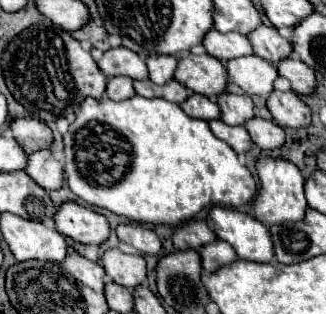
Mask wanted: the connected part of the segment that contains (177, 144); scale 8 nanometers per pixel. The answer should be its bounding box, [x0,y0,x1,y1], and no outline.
[64,95,258,227]

